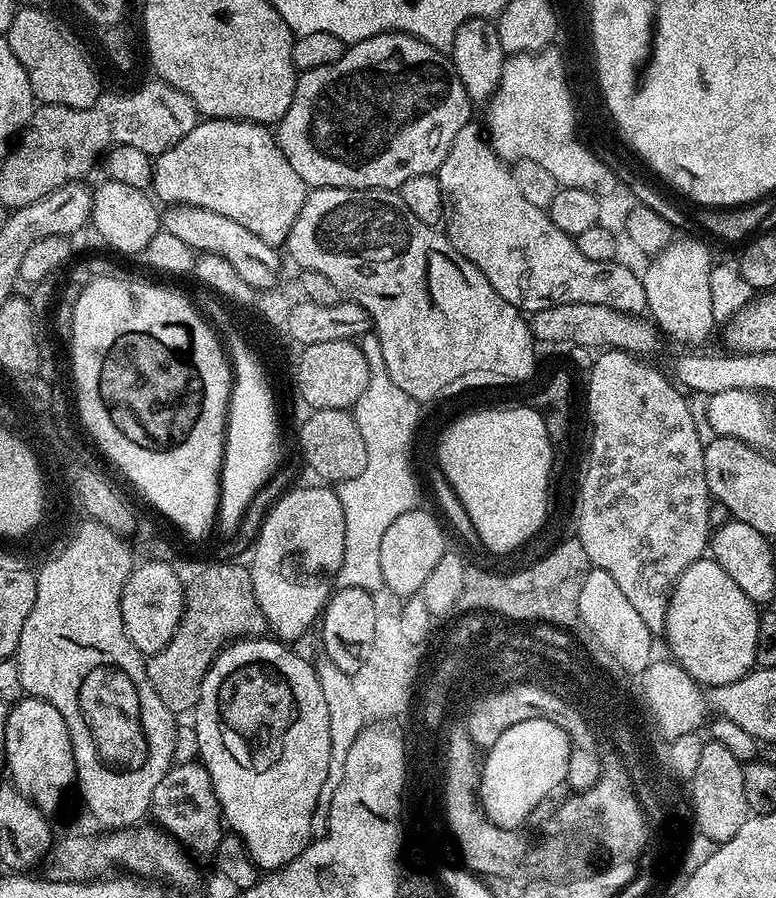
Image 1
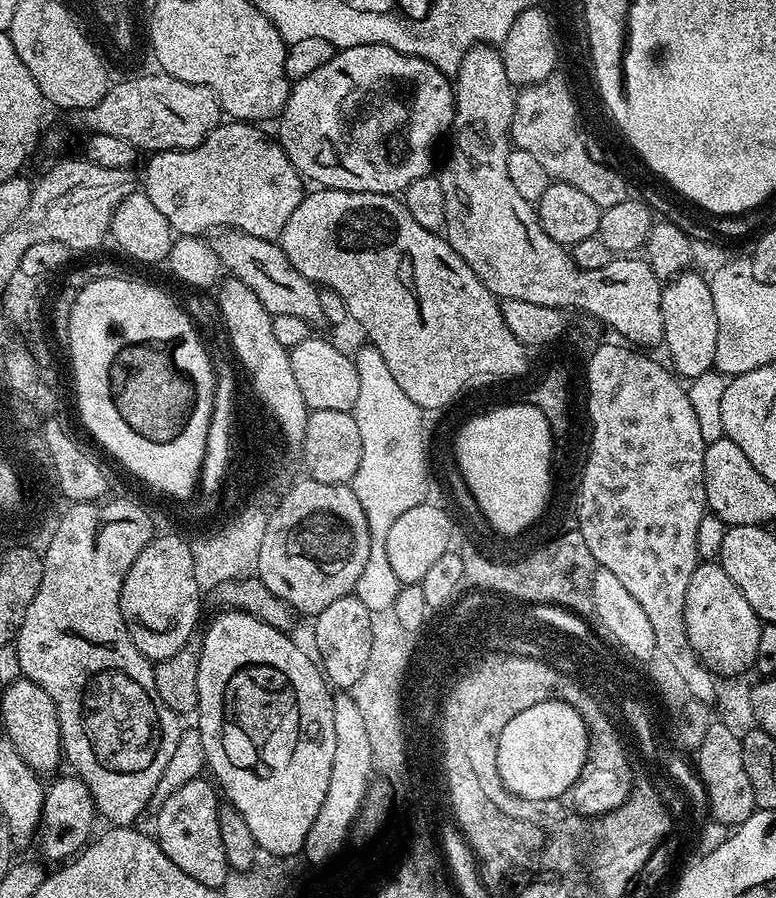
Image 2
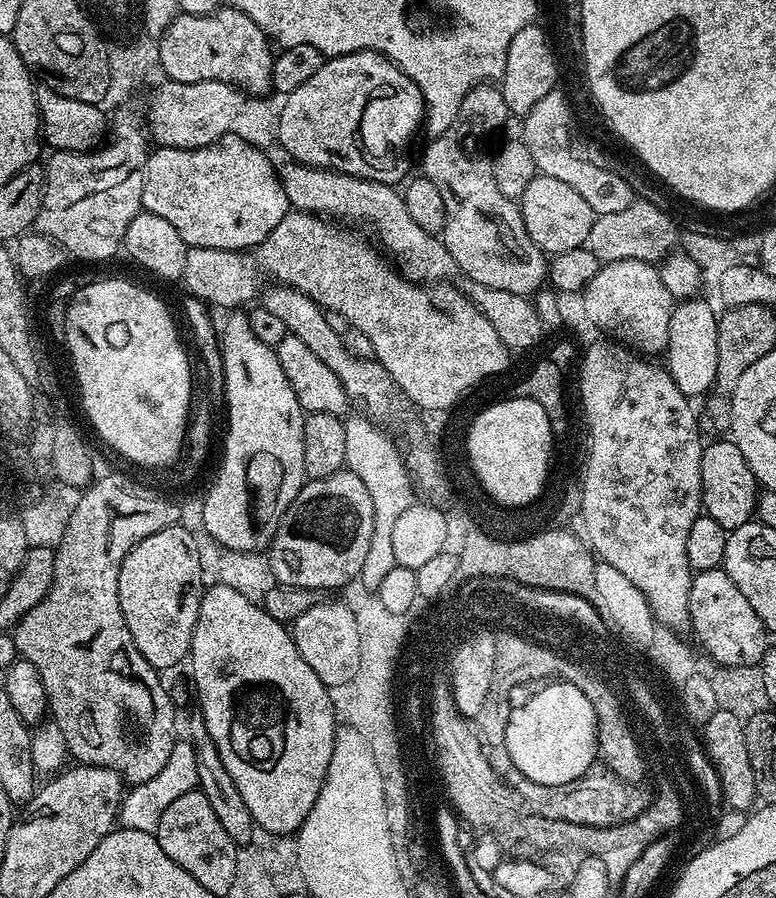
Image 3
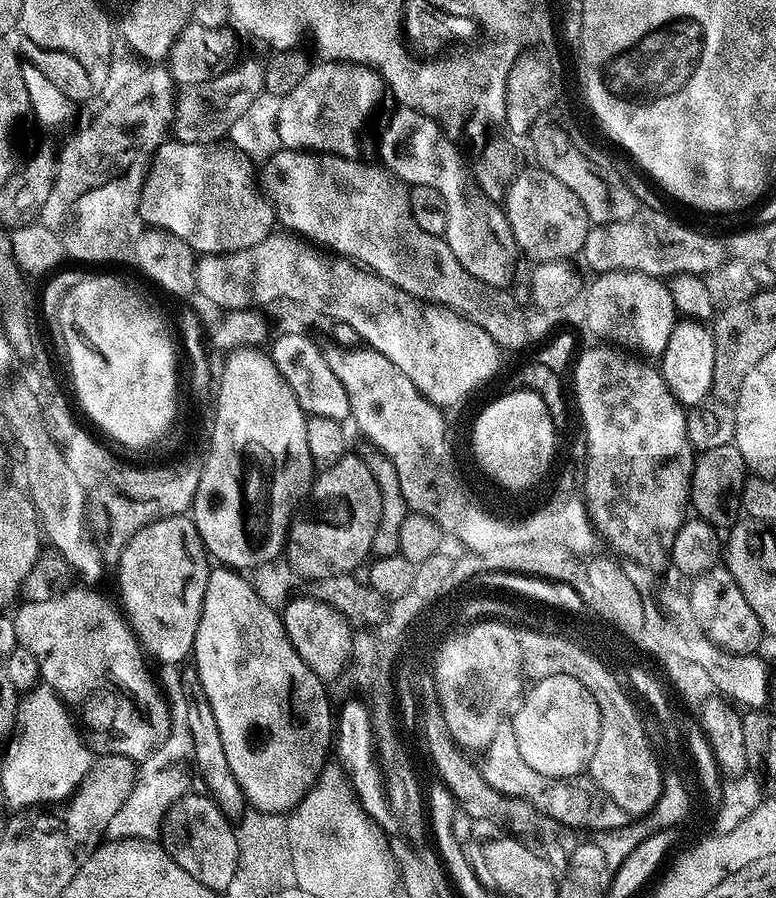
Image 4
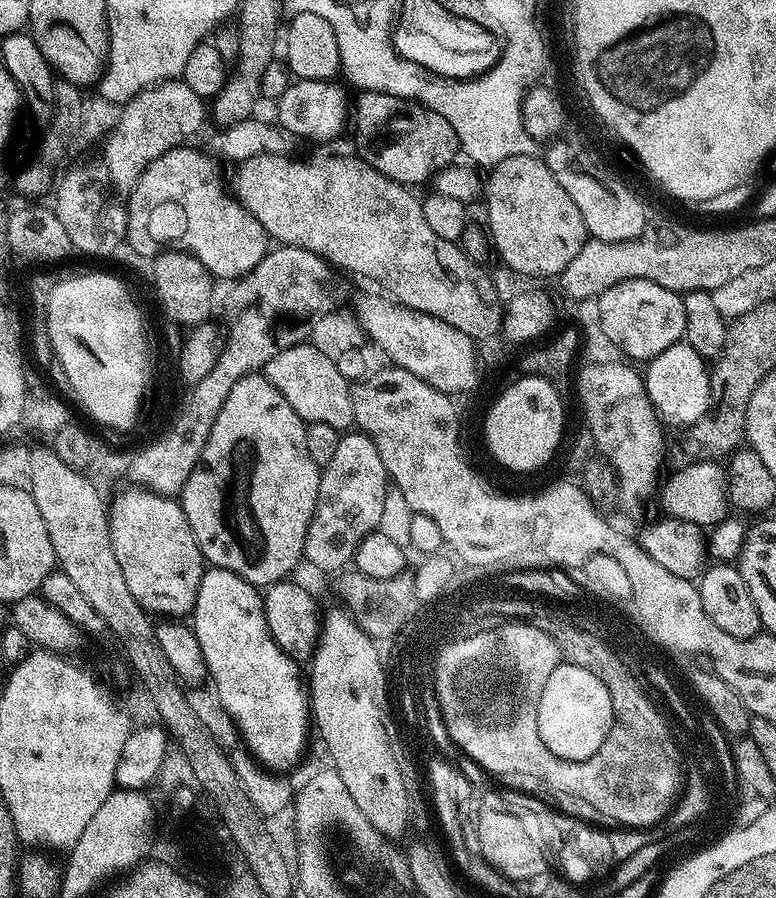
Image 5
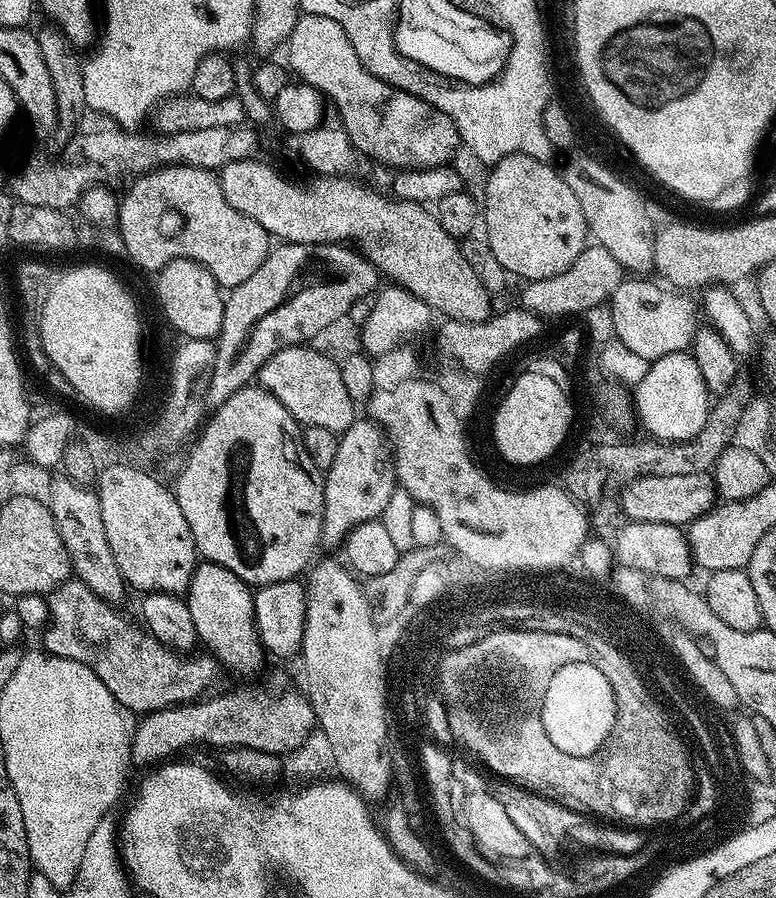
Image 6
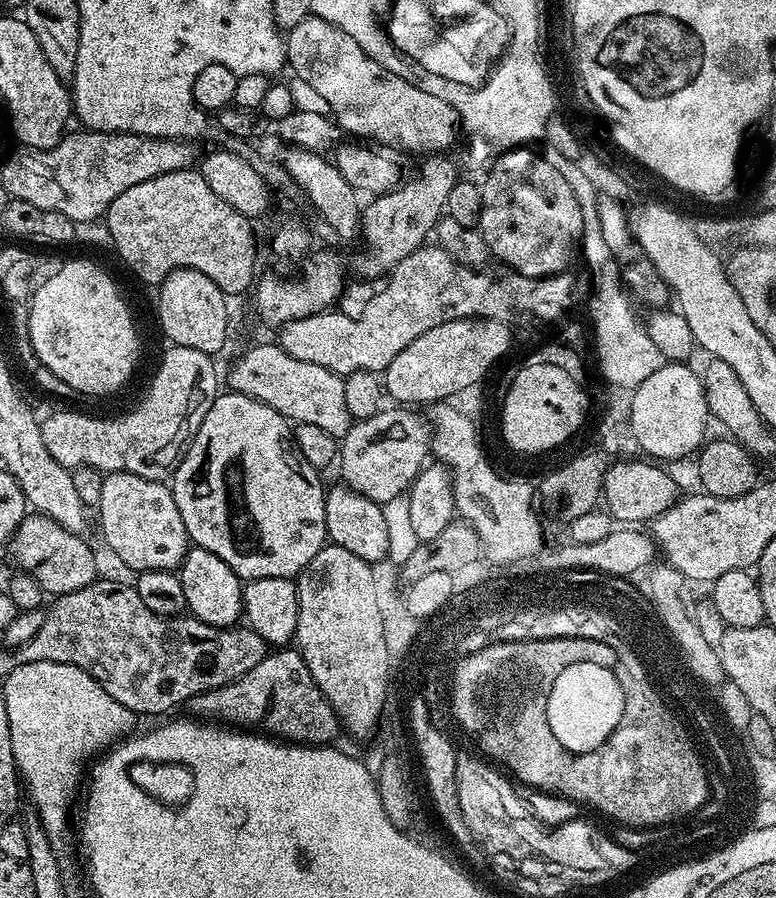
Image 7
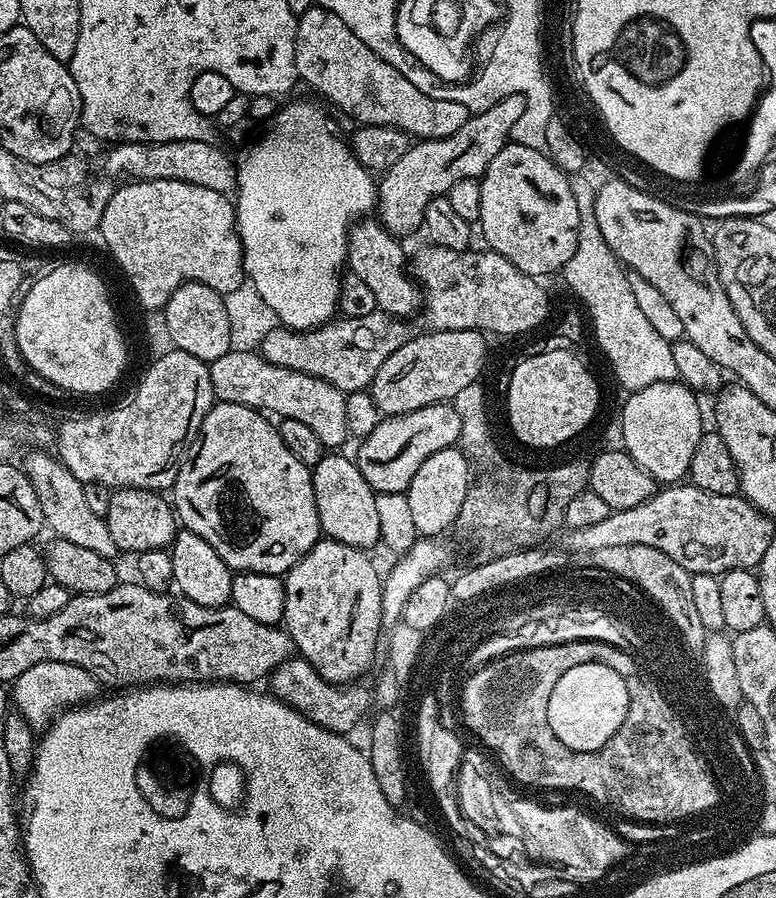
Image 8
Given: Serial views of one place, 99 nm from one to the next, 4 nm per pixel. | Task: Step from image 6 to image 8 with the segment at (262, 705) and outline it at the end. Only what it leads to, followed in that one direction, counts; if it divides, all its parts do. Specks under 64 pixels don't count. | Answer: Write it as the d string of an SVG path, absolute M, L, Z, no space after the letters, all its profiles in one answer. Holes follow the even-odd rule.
M293 658L282 662L275 668L270 677L271 695L277 696L283 704L289 704L294 710L302 713L307 720L313 720L318 726L322 726L331 732L352 734L356 723L372 708L374 696L371 691L363 688L363 683L331 684L310 662L303 658Z

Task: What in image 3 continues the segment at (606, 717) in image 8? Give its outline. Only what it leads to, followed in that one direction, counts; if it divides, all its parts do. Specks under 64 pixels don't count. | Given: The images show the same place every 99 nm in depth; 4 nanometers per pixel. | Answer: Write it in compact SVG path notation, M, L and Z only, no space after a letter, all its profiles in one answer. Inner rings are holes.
M548 682L534 692L521 708L509 711L502 747L510 754L514 766L533 782L542 786L574 782L586 774L596 758L598 733L594 706L578 686L565 682Z

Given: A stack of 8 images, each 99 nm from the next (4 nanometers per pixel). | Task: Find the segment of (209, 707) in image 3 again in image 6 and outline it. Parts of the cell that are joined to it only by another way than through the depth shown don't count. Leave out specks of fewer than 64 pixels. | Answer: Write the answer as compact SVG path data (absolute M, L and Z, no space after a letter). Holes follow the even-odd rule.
M211 562L197 563L192 581L188 583L188 591L186 599L190 606L190 614L194 617L194 630L201 645L205 644L207 651L220 661L225 669L228 668L238 675L244 676L240 678L248 678L251 672L256 672L260 668L260 663L266 660L266 653L262 645L260 645L260 635L256 633L256 623L254 622L254 602L252 597L253 589L245 584L243 580L239 580L230 570L226 570L222 566Z

